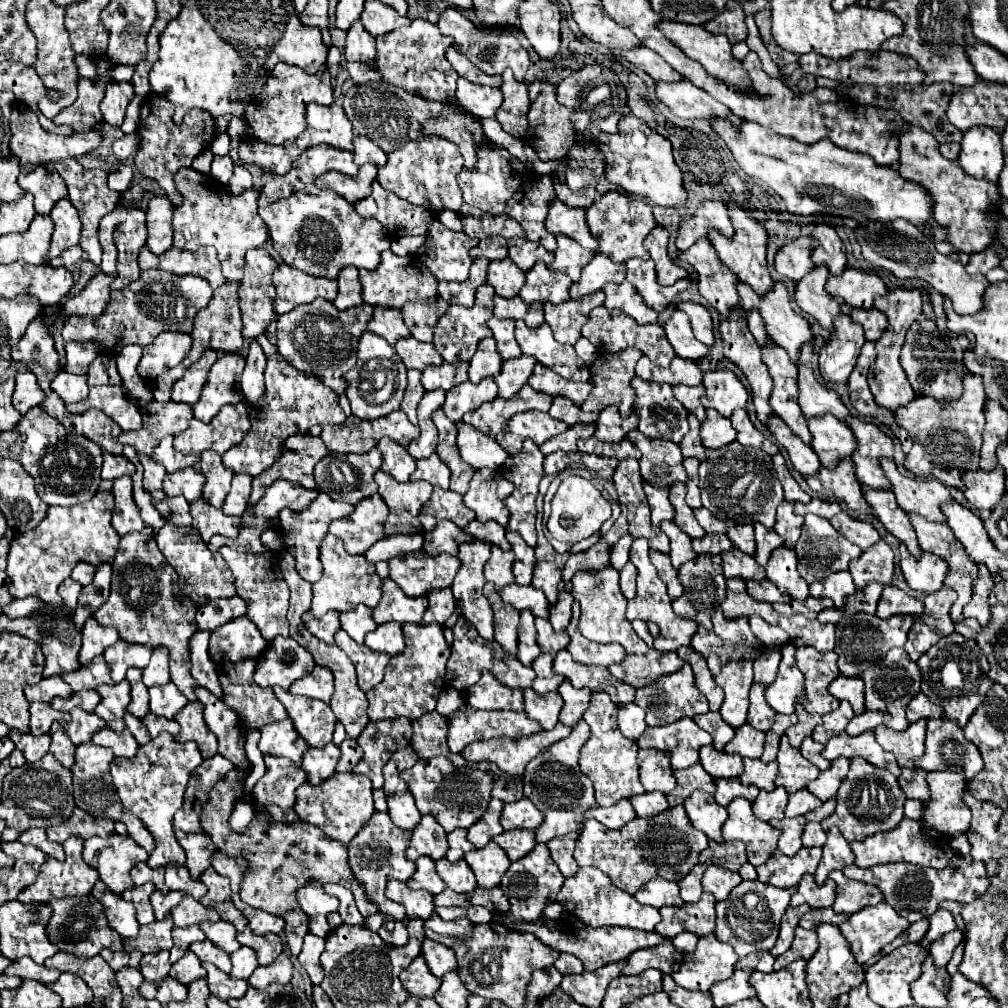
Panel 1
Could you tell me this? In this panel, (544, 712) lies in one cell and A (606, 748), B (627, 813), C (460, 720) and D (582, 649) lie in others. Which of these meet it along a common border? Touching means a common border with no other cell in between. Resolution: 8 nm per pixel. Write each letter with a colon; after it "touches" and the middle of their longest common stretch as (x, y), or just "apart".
A: apart
B: apart
C: touches (533, 719)
D: apart

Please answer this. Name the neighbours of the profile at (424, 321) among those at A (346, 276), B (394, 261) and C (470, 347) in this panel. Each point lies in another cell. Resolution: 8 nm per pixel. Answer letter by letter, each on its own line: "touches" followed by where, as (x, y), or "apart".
A: apart
B: touches (417, 298)
C: touches (437, 322)

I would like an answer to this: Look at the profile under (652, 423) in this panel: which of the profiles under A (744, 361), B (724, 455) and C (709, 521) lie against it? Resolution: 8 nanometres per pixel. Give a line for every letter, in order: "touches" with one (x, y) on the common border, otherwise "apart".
A: apart
B: apart
C: apart

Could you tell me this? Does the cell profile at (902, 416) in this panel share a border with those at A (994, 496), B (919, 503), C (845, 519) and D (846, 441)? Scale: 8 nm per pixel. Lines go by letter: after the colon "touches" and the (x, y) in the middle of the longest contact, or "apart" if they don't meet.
A: touches (963, 476)
B: touches (936, 480)
C: apart
D: apart

